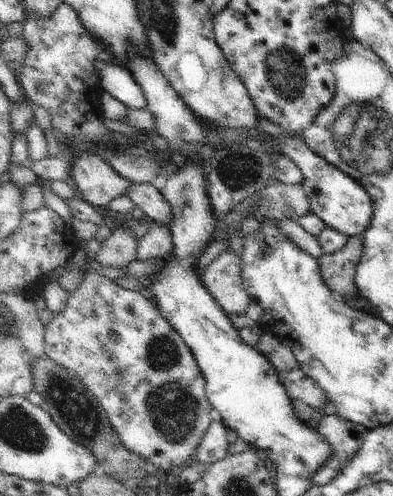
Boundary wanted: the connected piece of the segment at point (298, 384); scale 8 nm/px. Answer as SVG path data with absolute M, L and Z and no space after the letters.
M301 368L283 373L282 381L288 387L288 393L292 395L292 399L301 399L318 411L326 409L330 399L326 389L313 377L304 373Z

